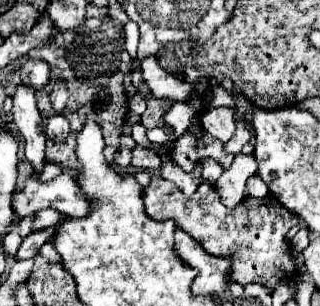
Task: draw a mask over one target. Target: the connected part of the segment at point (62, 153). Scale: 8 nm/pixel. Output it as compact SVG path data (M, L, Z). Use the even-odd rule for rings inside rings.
M71 133L65 143L47 141L45 159L51 161L51 163L57 163L57 165L75 169L79 163L77 163L77 159L75 159L75 137L73 137L73 135L77 135L77 133Z

